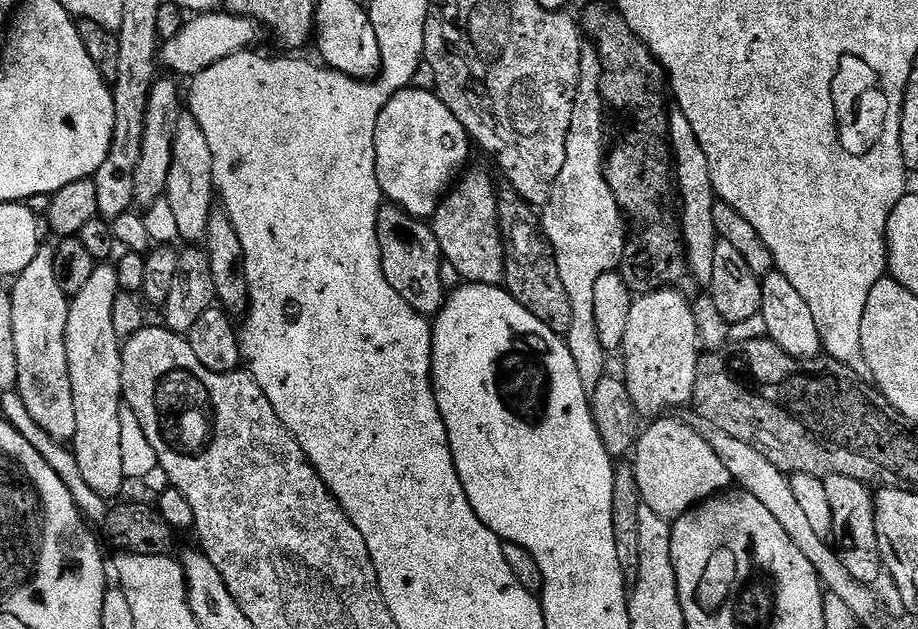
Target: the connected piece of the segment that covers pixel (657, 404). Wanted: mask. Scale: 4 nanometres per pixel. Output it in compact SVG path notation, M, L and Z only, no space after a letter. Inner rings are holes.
M663 288L637 295L630 306L622 349L622 379L641 417L663 417L669 411L667 408L680 408L683 404L688 406L693 403L702 351L700 328L688 304L691 304L689 297L672 288Z

